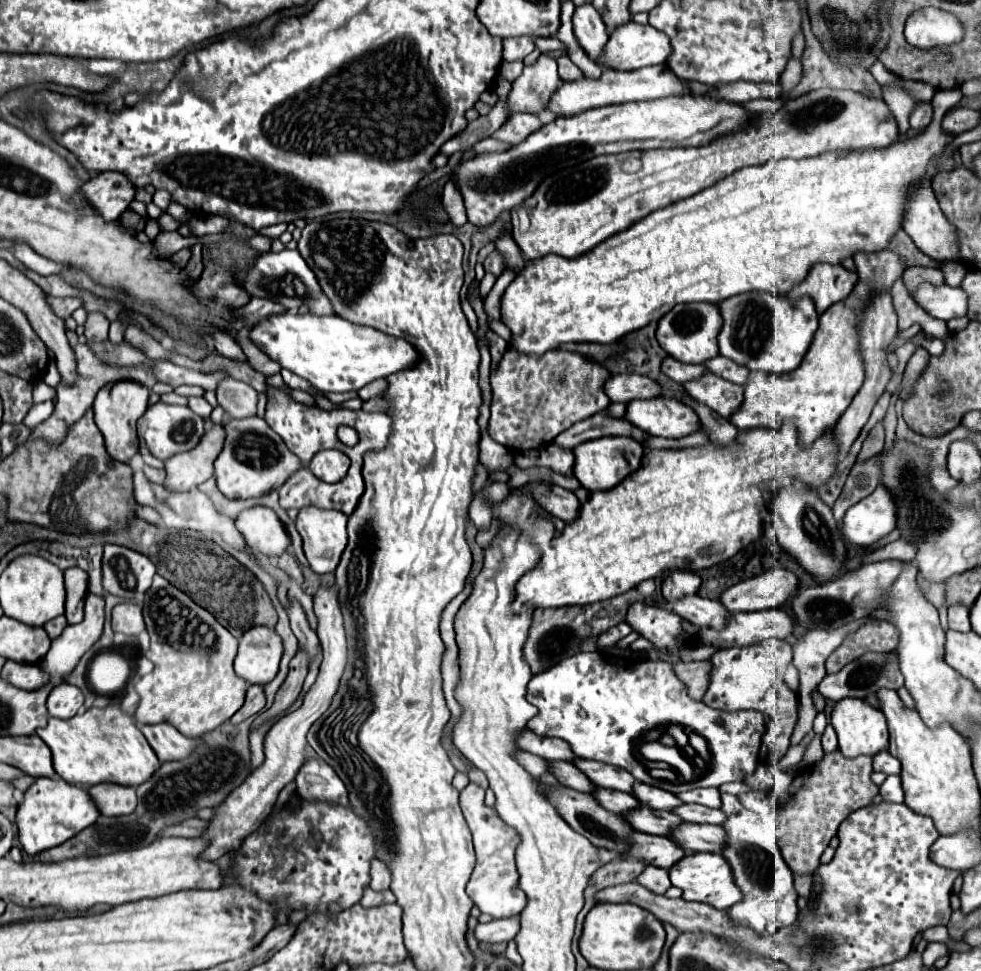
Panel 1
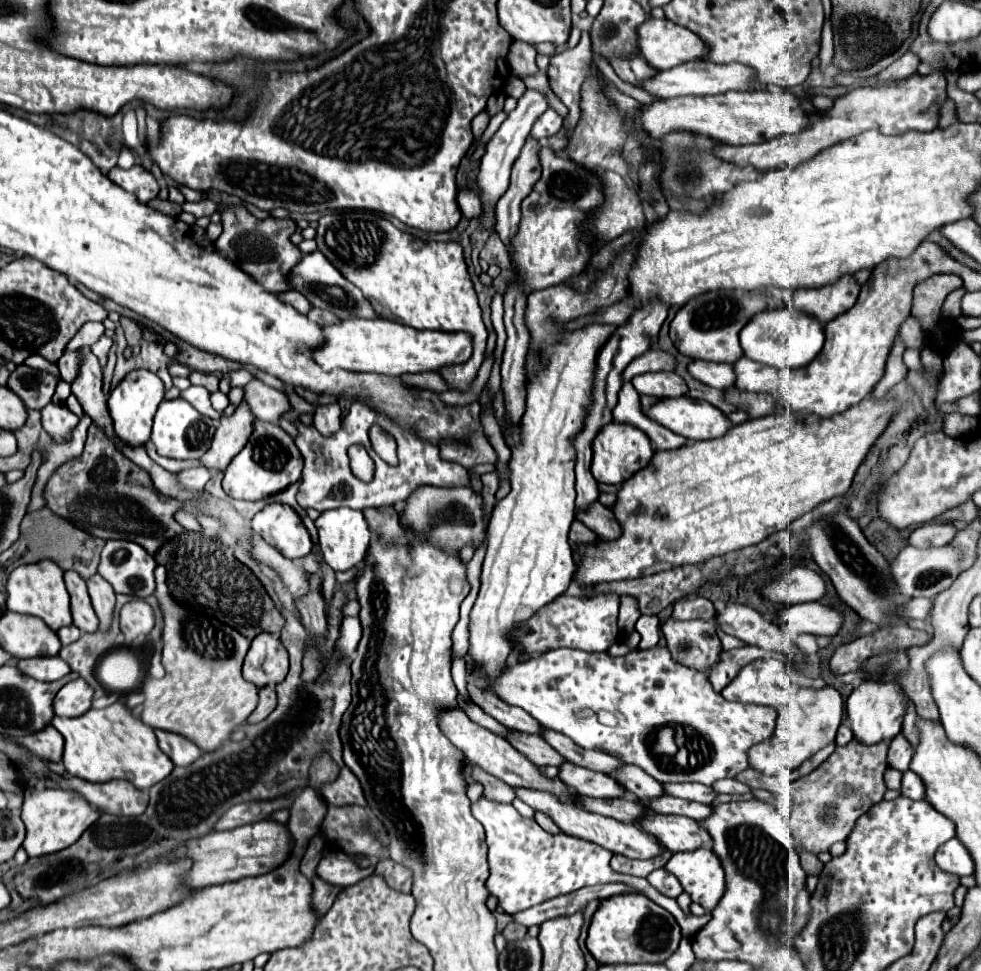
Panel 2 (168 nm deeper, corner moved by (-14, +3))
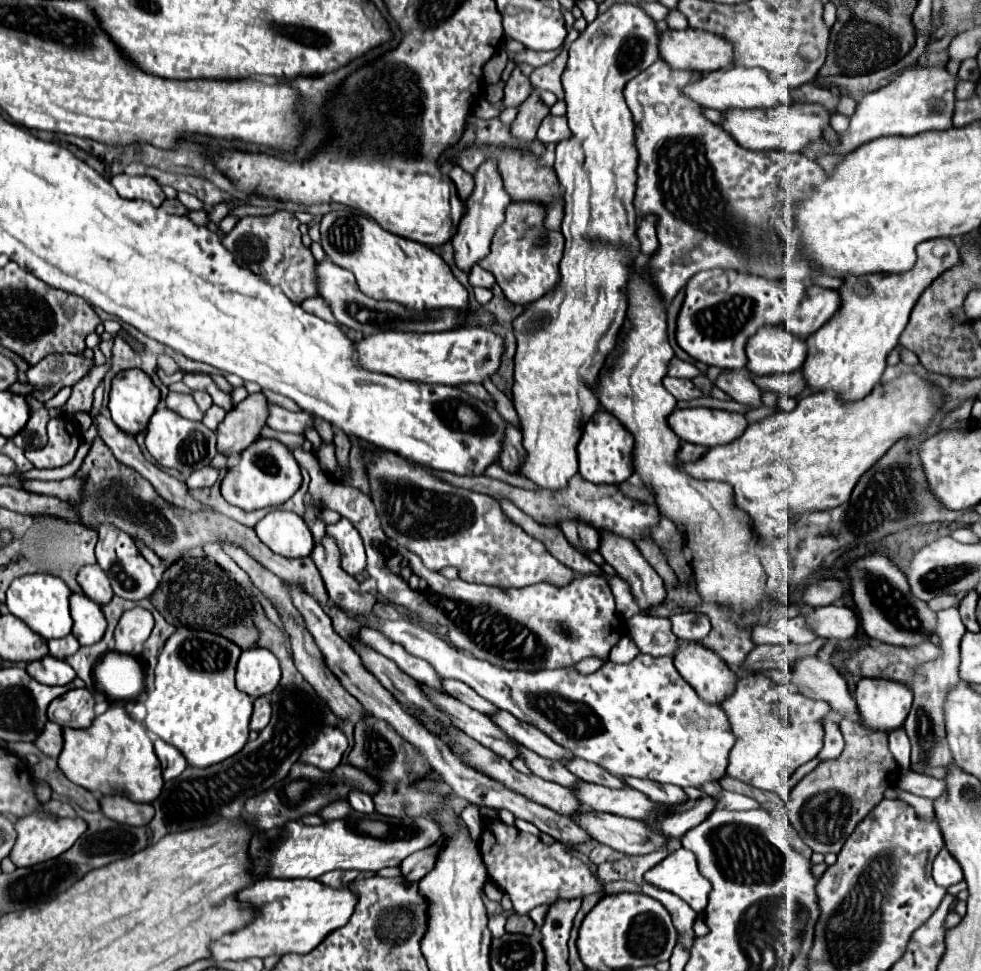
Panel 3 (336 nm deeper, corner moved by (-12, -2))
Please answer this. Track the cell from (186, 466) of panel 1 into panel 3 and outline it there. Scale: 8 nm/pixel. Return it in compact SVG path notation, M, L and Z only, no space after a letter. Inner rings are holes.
M260 392L248 394L226 414L216 430L216 448L220 454L240 454L260 436L260 430L266 424L266 404L268 402Z

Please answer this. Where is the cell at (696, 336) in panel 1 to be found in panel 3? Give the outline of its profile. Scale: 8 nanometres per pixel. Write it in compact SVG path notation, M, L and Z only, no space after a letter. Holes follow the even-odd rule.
M702 270L686 284L686 298L676 320L676 342L694 360L716 368L746 366L744 344L764 324L782 324L804 296L804 282L768 280L736 270Z

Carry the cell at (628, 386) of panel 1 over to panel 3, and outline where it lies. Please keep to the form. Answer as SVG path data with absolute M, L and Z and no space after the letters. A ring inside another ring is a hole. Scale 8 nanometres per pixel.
M666 376L662 380L664 388L676 398L676 400L694 400L700 398L700 390L692 384L692 380L682 380L682 378L670 378Z

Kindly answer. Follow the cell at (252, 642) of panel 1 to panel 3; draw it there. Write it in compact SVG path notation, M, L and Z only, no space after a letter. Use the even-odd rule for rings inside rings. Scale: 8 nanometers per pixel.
M250 648L240 654L236 686L252 698L270 694L280 682L278 658L266 648Z

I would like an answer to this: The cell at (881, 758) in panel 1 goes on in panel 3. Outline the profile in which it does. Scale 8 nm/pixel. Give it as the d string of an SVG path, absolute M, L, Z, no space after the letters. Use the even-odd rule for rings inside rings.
M904 728L892 730L888 734L888 742L890 742L890 752L892 752L896 764L902 770L908 770L910 768L910 740L908 740Z

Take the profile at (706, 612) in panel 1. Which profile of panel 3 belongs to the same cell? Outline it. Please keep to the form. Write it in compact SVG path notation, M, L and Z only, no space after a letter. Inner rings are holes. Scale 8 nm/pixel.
M804 656L794 662L790 682L800 694L814 700L826 700L840 716L856 718L856 702L850 688L830 662L822 662L818 656Z

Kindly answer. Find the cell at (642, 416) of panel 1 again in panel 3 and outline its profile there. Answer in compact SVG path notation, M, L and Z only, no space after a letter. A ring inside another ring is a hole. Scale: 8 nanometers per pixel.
M684 408L668 416L668 426L682 442L698 446L720 446L732 442L748 426L742 414L714 408Z

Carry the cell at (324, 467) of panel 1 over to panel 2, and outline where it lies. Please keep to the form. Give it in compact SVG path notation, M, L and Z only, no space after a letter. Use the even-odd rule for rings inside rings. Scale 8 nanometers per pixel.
M256 421L254 435L250 435L244 449L226 467L222 489L232 499L260 501L296 483L302 475L302 465L304 461L298 447L294 445L294 439L282 427L266 421Z

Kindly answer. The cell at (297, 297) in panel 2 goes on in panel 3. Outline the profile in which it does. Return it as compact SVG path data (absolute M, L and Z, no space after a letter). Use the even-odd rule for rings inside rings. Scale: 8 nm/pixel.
M318 296L304 300L300 306L302 306L306 312L310 312L310 314L314 314L314 316L326 320L326 322L334 322L334 316L332 316L332 312L330 312L330 306L328 306L322 298L318 298Z

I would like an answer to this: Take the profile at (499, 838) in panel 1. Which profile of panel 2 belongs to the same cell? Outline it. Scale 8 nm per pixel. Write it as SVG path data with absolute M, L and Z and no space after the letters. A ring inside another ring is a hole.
M484 797L472 805L474 817L484 825L486 829L486 843L488 843L488 865L490 865L490 877L486 881L486 887L492 895L500 899L500 907L516 915L524 909L530 909L534 905L540 905L552 897L572 893L576 889L582 889L586 885L598 885L598 883L626 883L628 887L644 893L648 899L670 911L676 921L682 927L682 935L686 939L692 939L700 927L704 927L710 919L710 915L694 917L684 915L684 911L678 907L676 899L668 899L660 895L646 879L622 875L612 871L610 867L610 851L604 851L604 847L596 843L586 843L576 837L558 833L550 835L542 831L542 827L534 819L522 817L512 805L502 805L494 801L486 801Z

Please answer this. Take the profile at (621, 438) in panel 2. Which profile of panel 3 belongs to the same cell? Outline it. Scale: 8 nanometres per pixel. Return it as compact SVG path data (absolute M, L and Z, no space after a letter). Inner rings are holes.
M598 412L584 426L582 440L578 444L578 460L580 474L592 484L620 484L634 474L634 440L632 434L620 424L616 416L610 412Z

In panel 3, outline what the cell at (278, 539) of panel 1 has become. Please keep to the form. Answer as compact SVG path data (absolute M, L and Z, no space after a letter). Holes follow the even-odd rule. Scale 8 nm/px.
M272 510L254 526L254 530L258 538L280 556L304 558L314 550L310 528L294 512Z

